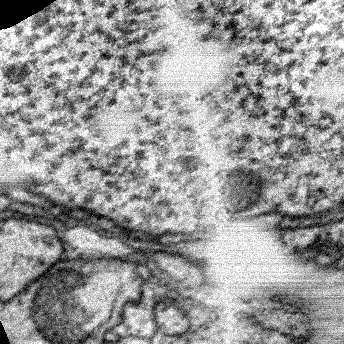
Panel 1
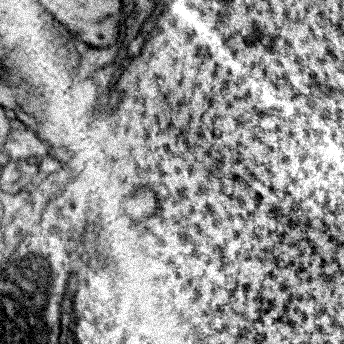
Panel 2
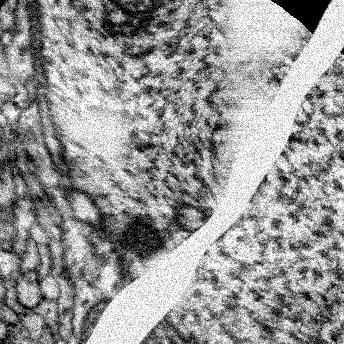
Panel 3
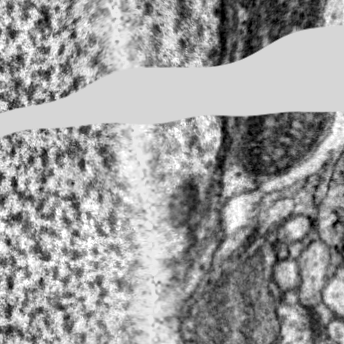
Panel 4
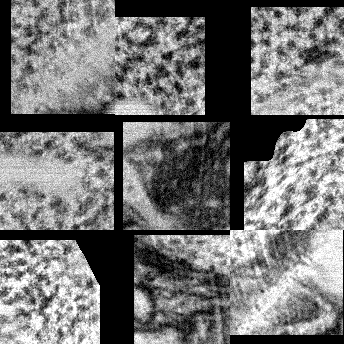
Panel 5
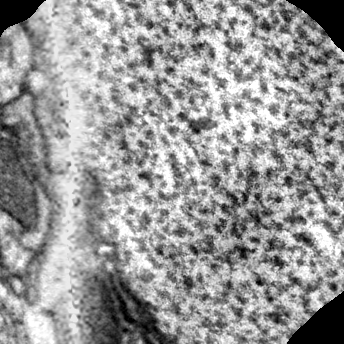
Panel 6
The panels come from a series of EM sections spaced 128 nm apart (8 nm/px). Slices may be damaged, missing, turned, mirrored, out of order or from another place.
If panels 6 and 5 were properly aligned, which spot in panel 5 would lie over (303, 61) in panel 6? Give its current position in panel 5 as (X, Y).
(343, 132)

